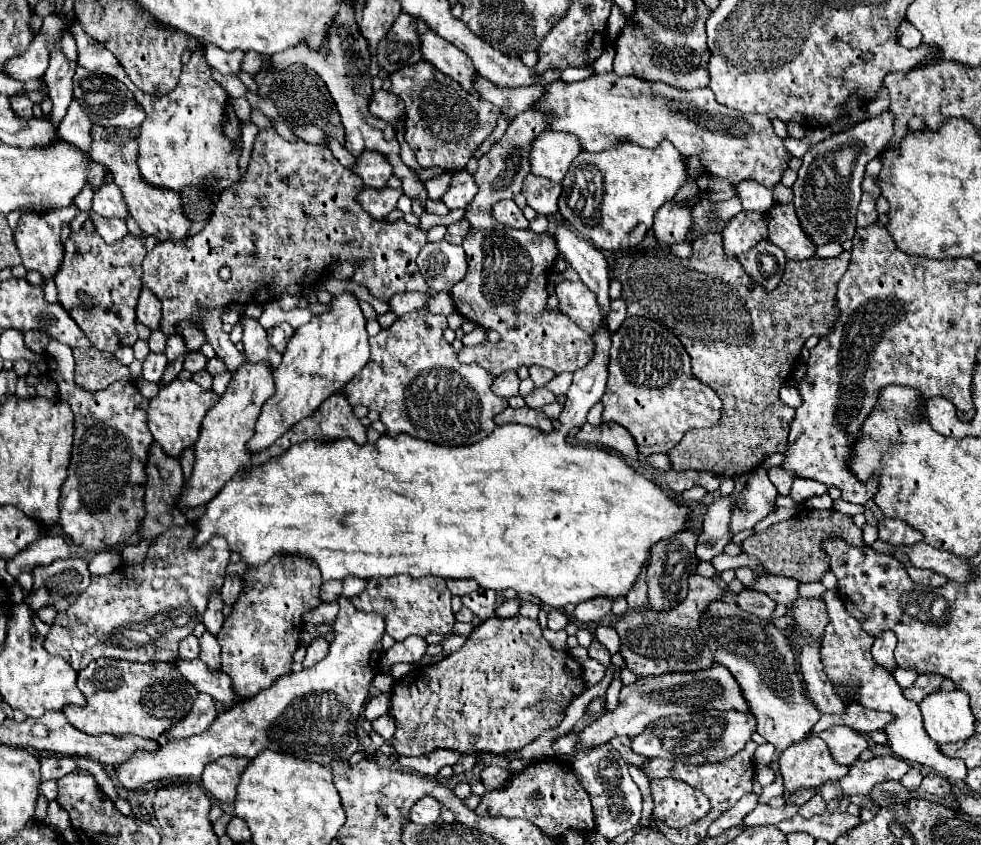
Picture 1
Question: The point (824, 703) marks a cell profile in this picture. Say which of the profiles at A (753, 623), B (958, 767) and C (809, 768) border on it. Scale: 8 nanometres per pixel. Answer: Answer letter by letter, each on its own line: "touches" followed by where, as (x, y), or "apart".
A: touches (816, 706)
B: touches (824, 669)
C: apart

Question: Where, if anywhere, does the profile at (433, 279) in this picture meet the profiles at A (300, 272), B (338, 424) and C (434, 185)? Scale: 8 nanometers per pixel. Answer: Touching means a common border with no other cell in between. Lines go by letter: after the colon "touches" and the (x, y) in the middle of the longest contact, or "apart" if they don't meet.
A: touches (420, 270)
B: apart
C: apart

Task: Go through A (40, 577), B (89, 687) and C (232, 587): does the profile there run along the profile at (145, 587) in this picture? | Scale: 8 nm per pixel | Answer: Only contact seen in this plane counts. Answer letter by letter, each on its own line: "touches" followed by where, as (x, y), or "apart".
A: touches (77, 597)
B: touches (125, 660)
C: touches (222, 584)

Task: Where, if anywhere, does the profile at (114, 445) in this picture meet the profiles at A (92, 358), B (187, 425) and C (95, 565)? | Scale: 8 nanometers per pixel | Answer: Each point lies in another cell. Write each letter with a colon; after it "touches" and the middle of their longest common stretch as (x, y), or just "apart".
A: touches (90, 390)
B: touches (147, 423)
C: touches (104, 550)

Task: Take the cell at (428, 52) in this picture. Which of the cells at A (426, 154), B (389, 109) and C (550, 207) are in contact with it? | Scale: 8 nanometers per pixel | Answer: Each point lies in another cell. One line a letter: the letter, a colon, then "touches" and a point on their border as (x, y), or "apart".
A: touches (450, 77)
B: apart
C: apart

